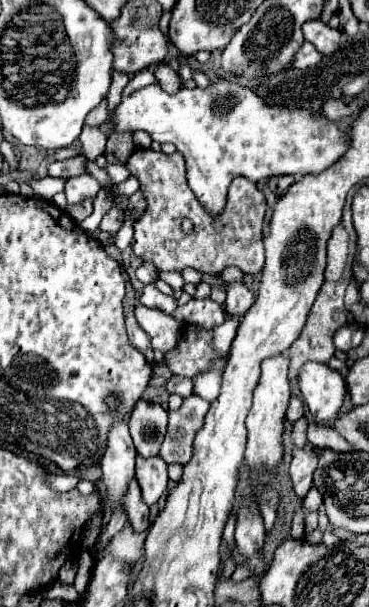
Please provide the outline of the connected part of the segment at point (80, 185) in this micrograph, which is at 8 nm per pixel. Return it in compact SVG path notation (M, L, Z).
M81 174L81 176L69 178L65 182L65 194L67 194L67 202L69 204L83 202L87 198L95 198L99 190L101 190L99 182L89 174Z

